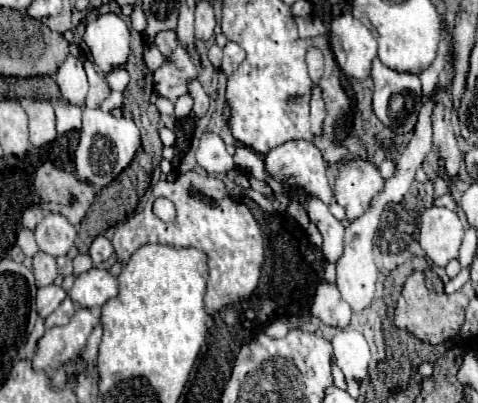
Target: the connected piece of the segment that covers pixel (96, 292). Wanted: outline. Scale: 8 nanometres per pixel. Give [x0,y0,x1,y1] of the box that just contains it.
[69,268,117,308]

